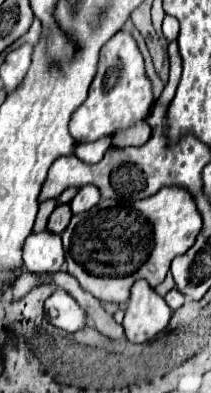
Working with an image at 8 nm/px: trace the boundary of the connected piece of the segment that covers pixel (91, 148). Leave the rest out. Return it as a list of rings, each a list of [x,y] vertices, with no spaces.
[[[106,136],[106,138],[100,138],[98,142],[76,144],[72,154],[74,154],[76,158],[80,158],[82,162],[86,162],[86,164],[94,164],[94,162],[100,162],[100,160],[102,160],[104,152],[106,152],[110,146],[112,146],[112,140],[110,140],[110,136]]]

